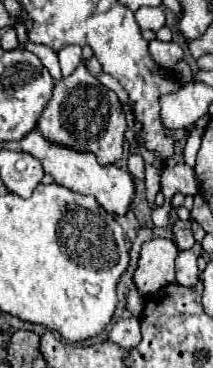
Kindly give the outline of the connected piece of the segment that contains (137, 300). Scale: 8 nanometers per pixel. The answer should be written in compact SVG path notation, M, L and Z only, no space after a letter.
M132 289L132 291L128 293L128 311L130 311L134 317L140 317L142 309L144 309L144 297L140 295L138 289Z

